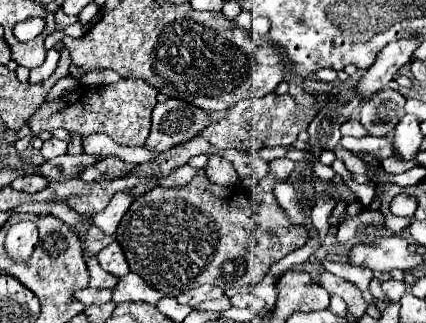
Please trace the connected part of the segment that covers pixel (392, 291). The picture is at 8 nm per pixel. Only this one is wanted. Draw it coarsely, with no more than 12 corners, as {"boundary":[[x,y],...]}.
{"boundary":[[384,281],[382,291],[390,301],[404,295],[406,285],[402,281]]}

